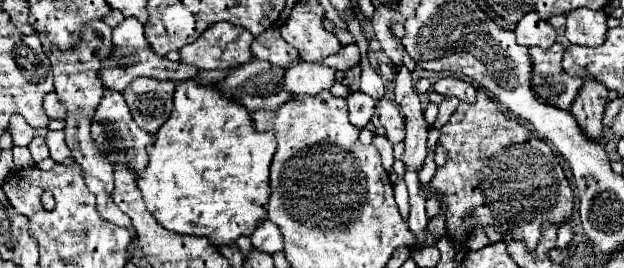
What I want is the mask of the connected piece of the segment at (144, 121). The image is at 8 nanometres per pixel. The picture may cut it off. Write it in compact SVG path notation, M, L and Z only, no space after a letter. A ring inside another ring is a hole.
M150 77L134 79L124 91L124 101L128 103L134 121L140 129L156 133L172 113L174 81L158 81Z

